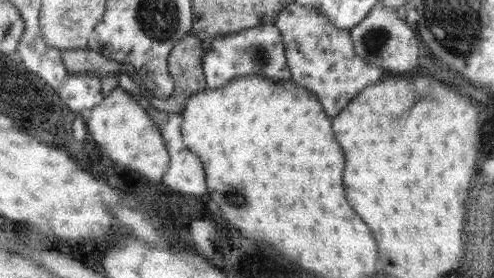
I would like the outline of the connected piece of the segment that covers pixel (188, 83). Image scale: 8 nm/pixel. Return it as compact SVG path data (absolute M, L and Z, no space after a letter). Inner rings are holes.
M187 34L175 43L168 58L175 90L169 98L153 98L151 104L157 110L179 112L192 94L208 88L202 67L205 43L193 34Z

